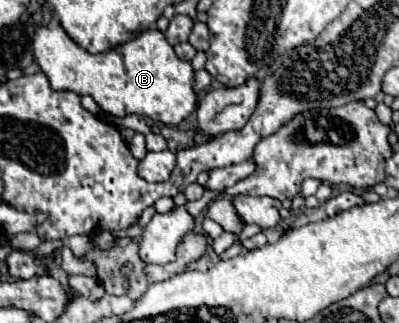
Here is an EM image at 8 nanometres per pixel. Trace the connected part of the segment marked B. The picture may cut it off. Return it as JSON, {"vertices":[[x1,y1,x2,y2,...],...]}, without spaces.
{"vertices":[[40,25,32,39,32,51,36,63,48,81,52,81,54,91,90,95,110,115,120,117,122,105,126,115,136,113,164,125,178,125,196,107,196,93,192,89,194,71,188,61,176,57,164,33,158,29,148,29,106,53,94,55,84,47,78,47,78,43,74,43,74,39,62,31,62,25]]}

